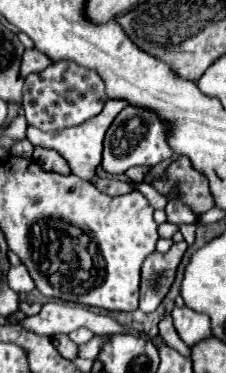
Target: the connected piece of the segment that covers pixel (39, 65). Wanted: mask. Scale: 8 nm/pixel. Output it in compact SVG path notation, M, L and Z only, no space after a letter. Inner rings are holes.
M26 50L24 56L22 56L22 64L20 64L20 76L26 78L28 74L34 74L34 72L40 72L44 70L52 60L48 56L44 56L42 52L38 50Z

